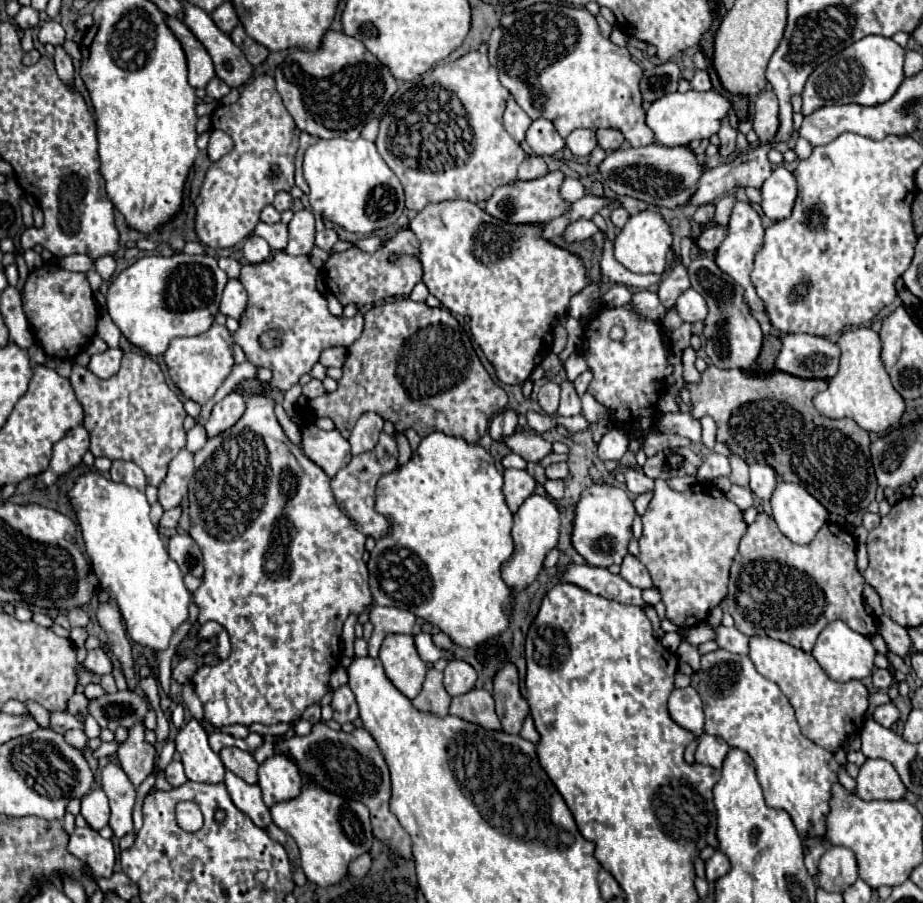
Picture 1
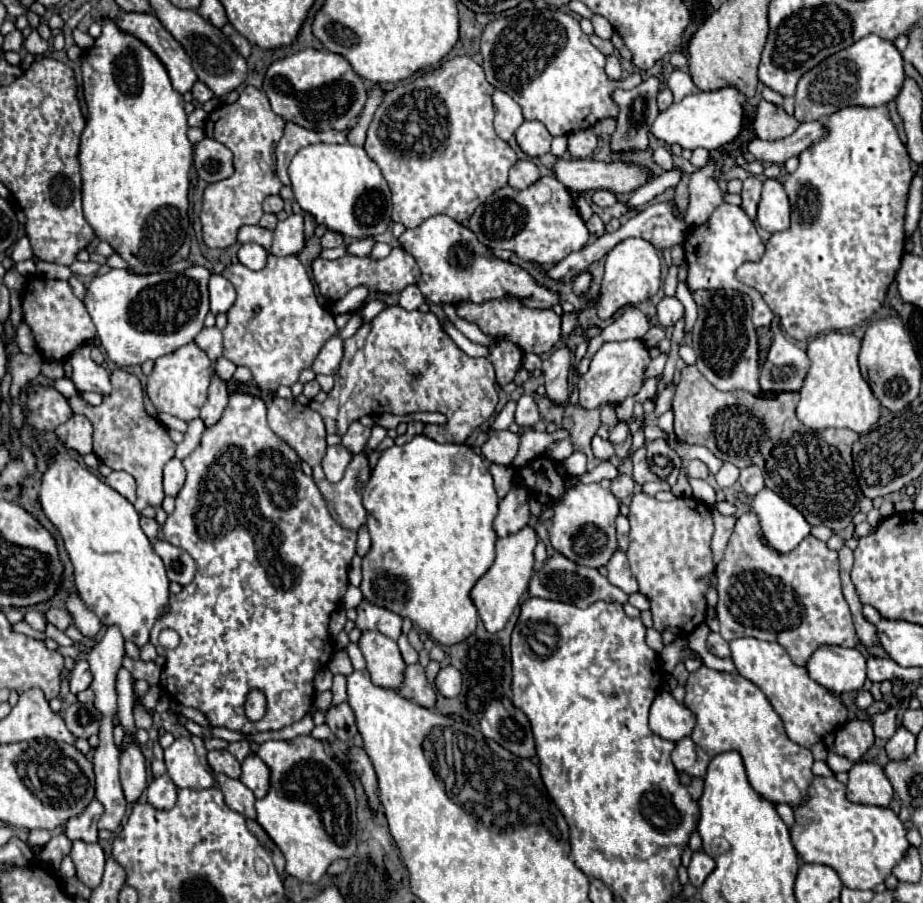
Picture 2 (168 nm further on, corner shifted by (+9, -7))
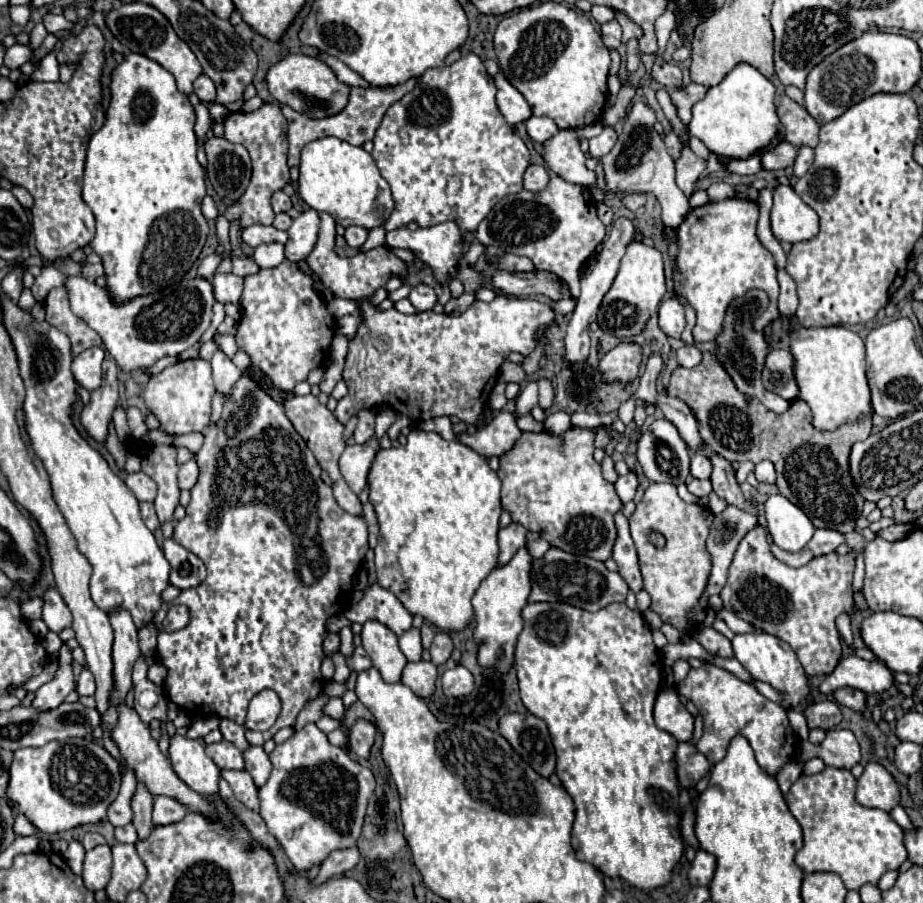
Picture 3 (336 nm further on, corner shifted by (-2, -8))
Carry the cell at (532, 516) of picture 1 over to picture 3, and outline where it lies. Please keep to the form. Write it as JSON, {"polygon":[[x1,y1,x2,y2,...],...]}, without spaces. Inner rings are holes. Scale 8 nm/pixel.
{"polygon":[[523,546,517,550,517,554,503,566,497,566,477,588,473,596,473,610,475,610,475,640,479,644,479,664,481,666,495,666,501,672,507,672,513,664,513,652,519,632,523,630,521,610,527,604,531,582,529,582,529,570,531,570,533,556]]}

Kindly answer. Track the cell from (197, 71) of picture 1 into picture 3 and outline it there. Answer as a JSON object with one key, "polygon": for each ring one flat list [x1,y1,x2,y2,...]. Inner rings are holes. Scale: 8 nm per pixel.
{"polygon":[[143,2,121,4,119,8,115,8,107,14,107,26,125,48,129,48,131,52,137,52,137,54,145,54,151,60,159,62,165,70,169,70,175,76,177,88,181,92,185,92,185,94,193,92,193,82,201,74,201,64,195,58,195,54,191,52,191,48,175,34,169,20,157,8,143,4]]}

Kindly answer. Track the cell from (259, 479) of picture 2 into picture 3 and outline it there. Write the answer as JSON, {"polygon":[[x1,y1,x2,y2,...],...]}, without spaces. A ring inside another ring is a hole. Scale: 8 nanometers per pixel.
{"polygon":[[241,376,239,382,233,386,231,394,225,398,221,420,217,424,209,426,209,430,205,432,203,448,195,454,195,460,197,460,197,466,199,466,199,480,197,480,197,484,191,490,191,502,187,506,185,518,175,524,173,540,177,540,183,548,191,550,193,554,197,554,205,562,205,566,207,566,207,578,199,586,195,586,191,590,183,590,173,602,165,602,161,606,161,610,157,612,157,616,153,618,153,624,161,626,167,610,171,606,175,606,175,604,185,604,189,608,189,612,191,612,191,622,183,630,177,630,177,632,163,632,163,630,159,630,159,636,157,636,159,638,157,656,159,656,161,664,165,664,167,670,169,670,163,686,165,686,165,692,167,692,169,700,175,702,181,710,185,710,191,718,203,718,203,716,215,714,219,718,229,718,229,720,233,720,237,724,245,722,249,700,259,690,263,690,263,688,275,690,279,694,279,698,281,698,281,704,283,704,283,710,281,710,277,722,267,732,245,730,245,736,247,736,249,744,261,746,263,742,271,740,273,734,279,728,293,726,295,720,297,720,297,714,305,708,305,704,311,702,311,700,315,700,323,692,321,662,325,660,323,640,325,640,325,634,327,634,327,620,335,612,339,612,341,608,347,606,347,594,353,592,355,576,359,572,359,566,363,564,365,552,369,550,369,544,367,544,367,524,365,524,363,516,351,516,351,514,347,514,335,502,331,486,327,486,321,480,321,468,319,468,315,456,311,454,311,450,307,448,307,444,303,442,303,438,295,432,293,424,289,422,289,418,283,412,283,406,277,404,271,396,267,396,249,376],[233,424,247,424,247,426,241,428,241,430,237,430,237,434,233,436]]}

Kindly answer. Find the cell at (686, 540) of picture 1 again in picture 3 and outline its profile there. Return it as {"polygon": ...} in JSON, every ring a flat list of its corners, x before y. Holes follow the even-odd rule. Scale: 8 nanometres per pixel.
{"polygon":[[651,484,629,522,631,536,639,554,645,590,653,600,651,610,657,612,663,622,675,626,679,632,693,634,697,626,689,622,689,614,699,606,713,568,709,550,705,546,713,524,713,514,699,504,683,502,673,484],[653,532,665,536,663,548,657,548,653,542,649,542,649,534]]}

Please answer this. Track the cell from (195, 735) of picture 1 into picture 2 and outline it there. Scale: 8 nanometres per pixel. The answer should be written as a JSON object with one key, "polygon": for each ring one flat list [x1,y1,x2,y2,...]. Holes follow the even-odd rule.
{"polygon":[[178,737,168,749,164,749,164,763,168,777,178,789,208,789,214,785,214,777,198,761,190,737]]}

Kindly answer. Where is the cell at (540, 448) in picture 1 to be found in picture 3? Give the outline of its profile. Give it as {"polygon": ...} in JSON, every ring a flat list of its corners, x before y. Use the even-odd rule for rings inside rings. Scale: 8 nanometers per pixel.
{"polygon":[[499,412,493,416,491,422,483,424,477,428,475,434,459,434,457,440,467,444,469,448,473,448,477,454,491,458,491,456,501,456,505,452,509,452,517,438,521,438,521,428,517,426,513,414,509,412]]}

